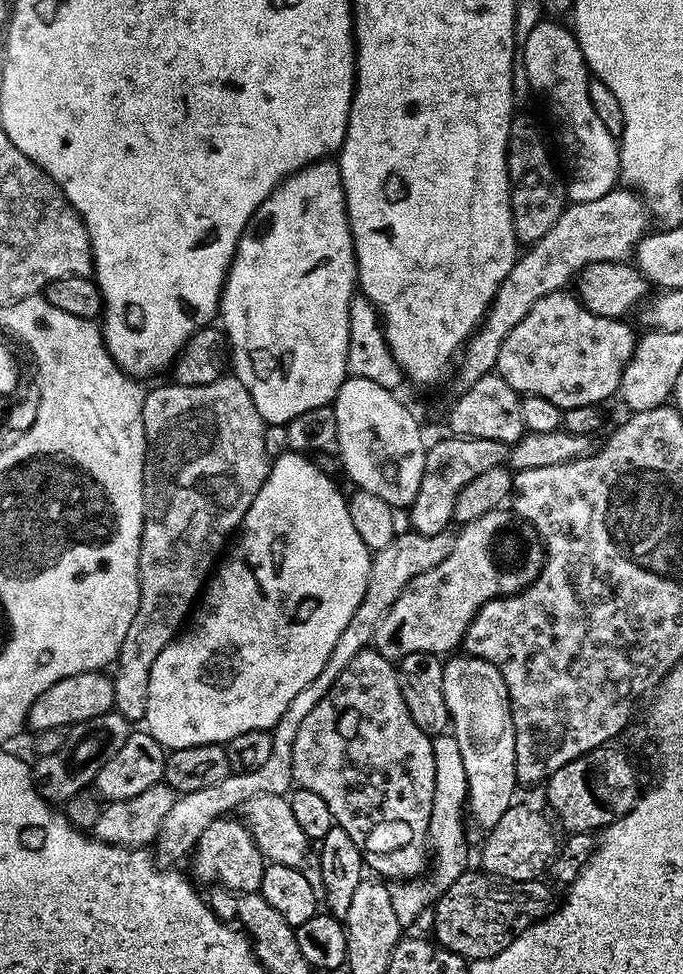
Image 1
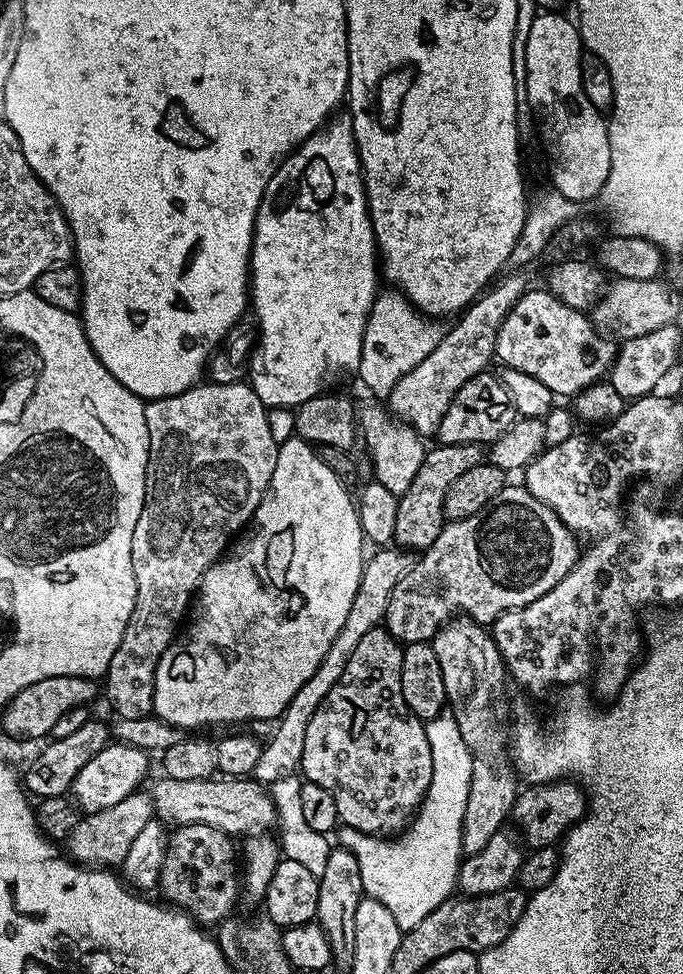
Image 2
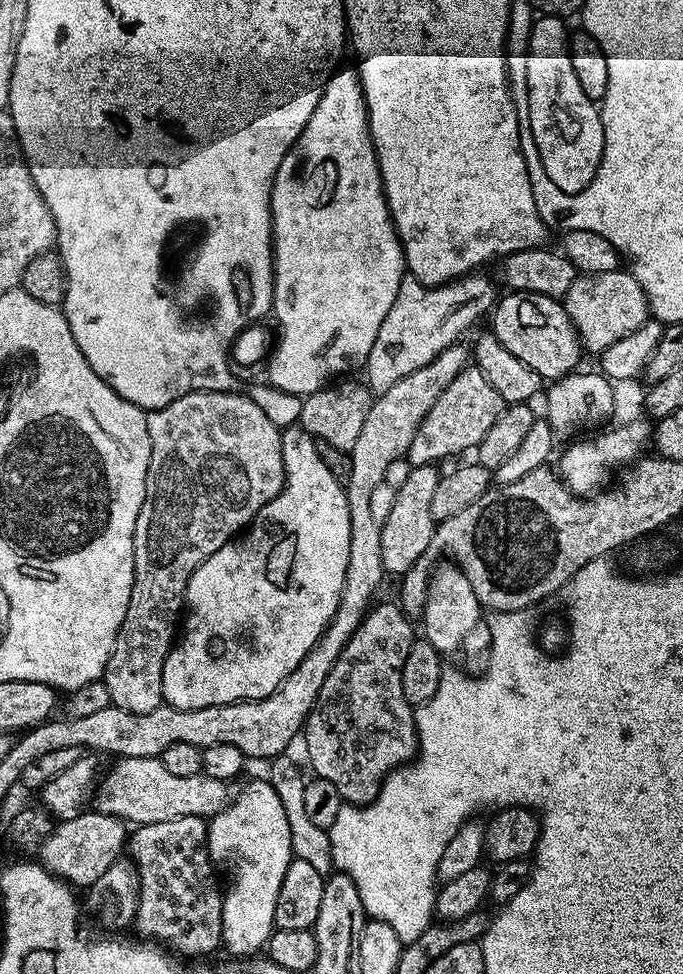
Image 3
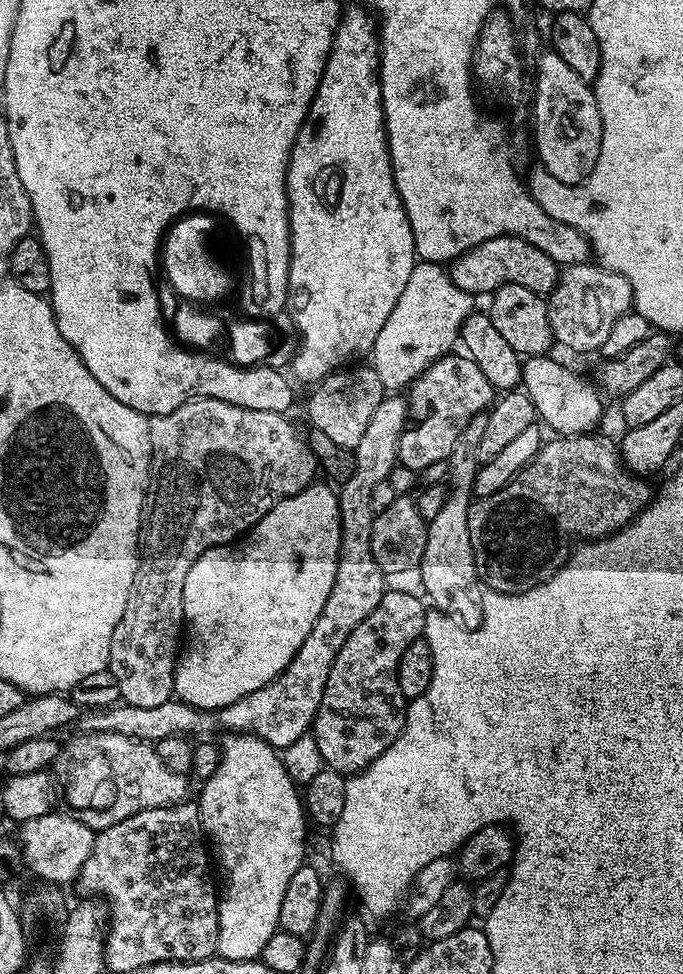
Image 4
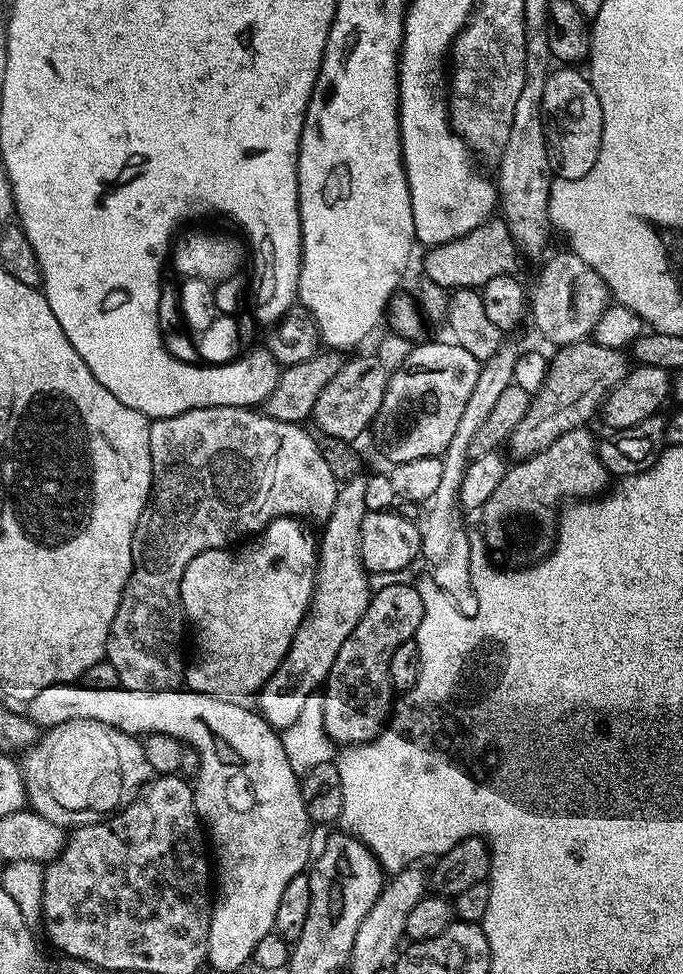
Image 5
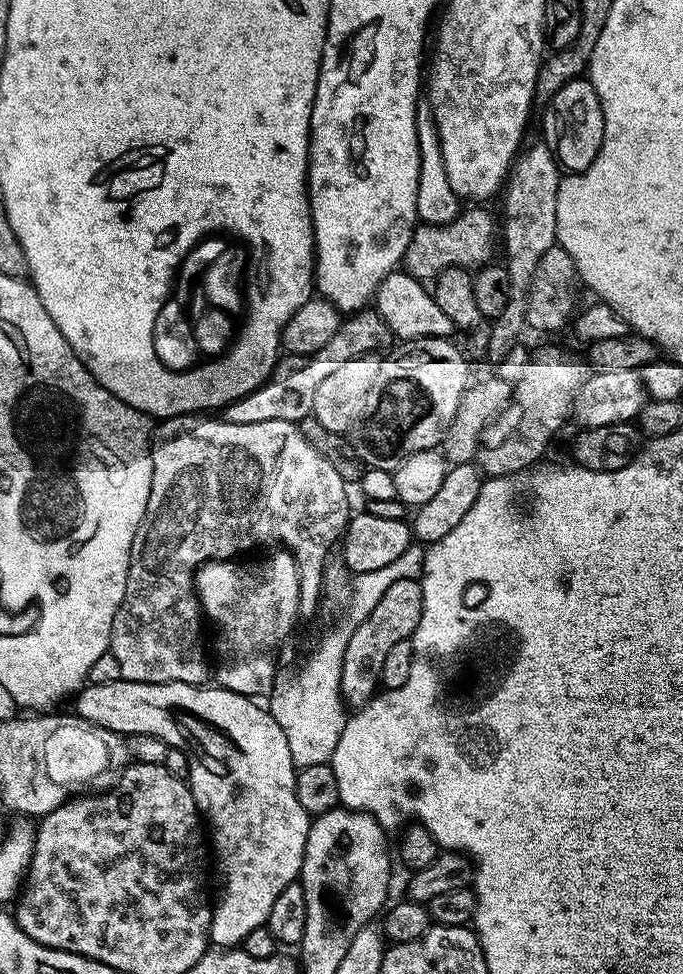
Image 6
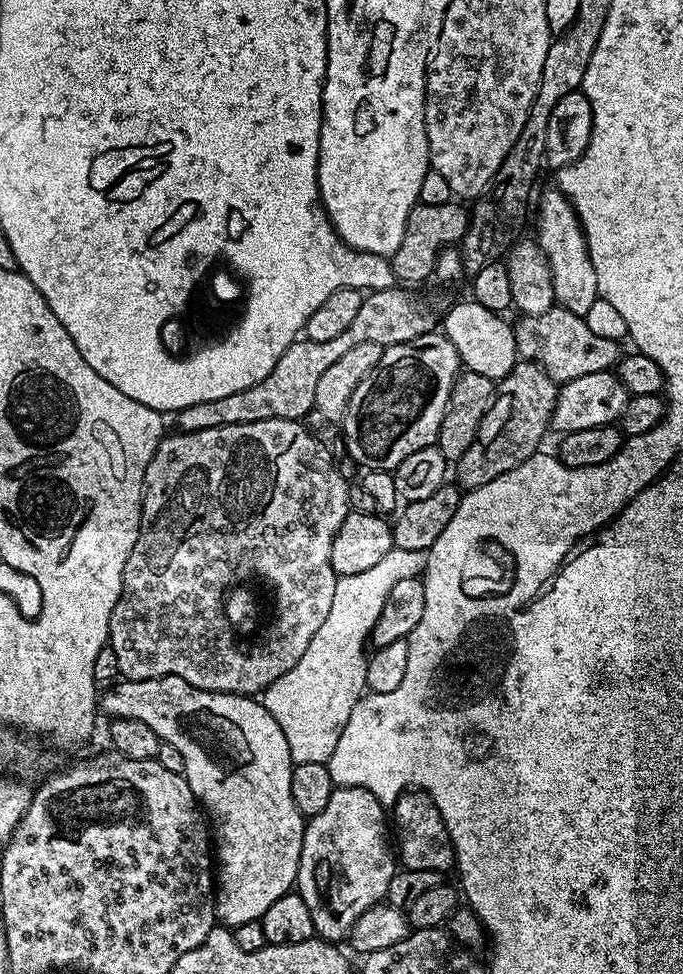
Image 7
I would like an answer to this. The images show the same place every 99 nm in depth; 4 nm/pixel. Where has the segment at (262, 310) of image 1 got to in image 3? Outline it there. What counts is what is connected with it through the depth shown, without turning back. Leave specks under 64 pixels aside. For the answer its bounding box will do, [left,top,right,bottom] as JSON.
[267,67,406,398]

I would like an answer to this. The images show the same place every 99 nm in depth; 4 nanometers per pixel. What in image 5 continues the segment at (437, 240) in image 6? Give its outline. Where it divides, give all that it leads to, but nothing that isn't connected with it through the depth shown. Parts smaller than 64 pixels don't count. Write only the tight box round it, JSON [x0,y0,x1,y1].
[424,218,522,290]

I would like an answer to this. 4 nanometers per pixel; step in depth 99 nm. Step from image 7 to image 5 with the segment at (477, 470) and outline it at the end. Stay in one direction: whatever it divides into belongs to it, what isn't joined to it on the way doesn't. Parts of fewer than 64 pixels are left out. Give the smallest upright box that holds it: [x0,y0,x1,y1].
[506,339,630,462]

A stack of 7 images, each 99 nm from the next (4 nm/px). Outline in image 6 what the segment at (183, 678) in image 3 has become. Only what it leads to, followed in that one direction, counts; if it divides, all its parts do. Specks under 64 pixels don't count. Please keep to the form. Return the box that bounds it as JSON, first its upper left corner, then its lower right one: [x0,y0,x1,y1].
[196,551,300,698]

